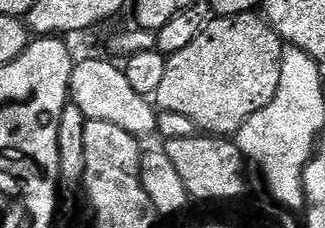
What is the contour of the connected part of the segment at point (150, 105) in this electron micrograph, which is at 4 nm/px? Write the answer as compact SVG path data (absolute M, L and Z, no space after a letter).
M101 58L78 61L69 81L69 93L72 105L78 106L86 119L119 124L119 128L138 136L153 134L157 129L158 111L154 103L146 95L135 92L131 84L127 84L127 76L120 65L112 66Z

